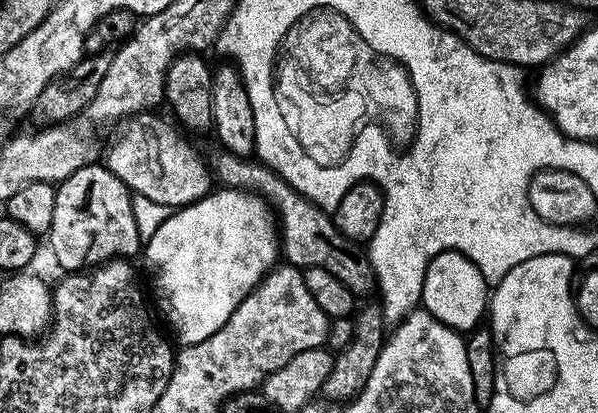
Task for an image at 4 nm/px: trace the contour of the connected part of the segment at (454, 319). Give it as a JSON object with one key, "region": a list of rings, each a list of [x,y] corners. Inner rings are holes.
{"region":[[[442,251],[427,266],[423,282],[422,310],[460,333],[470,333],[484,322],[489,311],[489,284],[477,265],[462,251]]]}

